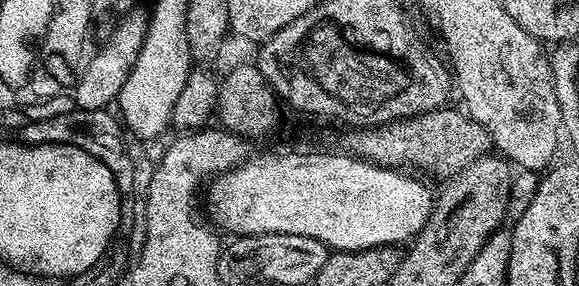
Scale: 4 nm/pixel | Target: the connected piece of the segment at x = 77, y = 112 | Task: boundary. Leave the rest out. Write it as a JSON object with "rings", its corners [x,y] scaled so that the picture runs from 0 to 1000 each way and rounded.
{"rings":[[[126,374],[123,388],[109,388],[78,416],[52,420],[54,472],[60,472],[60,507],[119,503],[168,549],[195,605],[207,678],[219,682],[233,647],[233,577],[216,514],[214,455],[204,413],[188,392],[183,378]]]}

